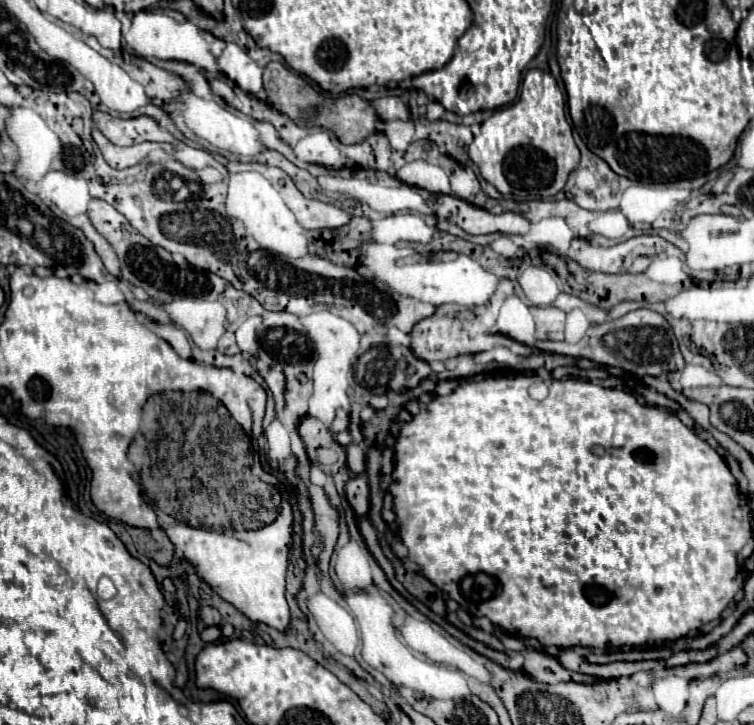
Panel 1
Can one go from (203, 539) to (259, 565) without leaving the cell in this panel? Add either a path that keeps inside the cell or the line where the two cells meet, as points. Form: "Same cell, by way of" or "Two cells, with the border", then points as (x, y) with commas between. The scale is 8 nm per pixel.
Same cell, by way of (229, 562)

